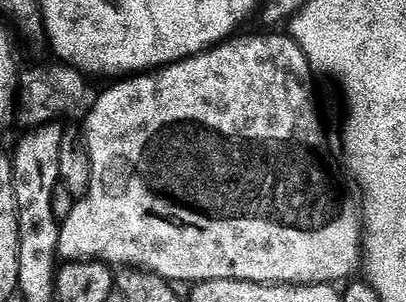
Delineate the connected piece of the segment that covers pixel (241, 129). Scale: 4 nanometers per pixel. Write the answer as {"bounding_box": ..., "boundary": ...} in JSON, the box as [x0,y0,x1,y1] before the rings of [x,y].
{"bounding_box":[59,30,362,285],"boundary":[[[268,30],[265,36],[244,36],[237,34],[215,48],[209,48],[207,52],[199,52],[197,56],[191,56],[185,60],[179,60],[177,64],[170,64],[166,68],[153,70],[147,74],[137,74],[131,78],[121,79],[113,88],[108,88],[104,93],[97,95],[92,101],[92,109],[83,117],[82,135],[84,143],[88,146],[88,157],[92,173],[90,174],[90,186],[85,196],[79,197],[75,201],[70,214],[60,225],[60,250],[59,255],[65,261],[70,260],[103,260],[109,266],[135,266],[144,268],[148,272],[153,272],[161,276],[163,280],[177,282],[176,280],[192,280],[199,282],[202,280],[241,280],[242,282],[254,282],[255,284],[330,284],[335,285],[336,280],[347,281],[352,271],[362,262],[362,230],[358,225],[355,215],[343,216],[344,208],[340,205],[340,200],[336,197],[336,188],[332,185],[332,176],[328,173],[328,168],[324,165],[324,128],[320,125],[320,112],[316,109],[316,84],[312,68],[308,65],[306,54],[291,35],[279,36],[279,31]]]}

